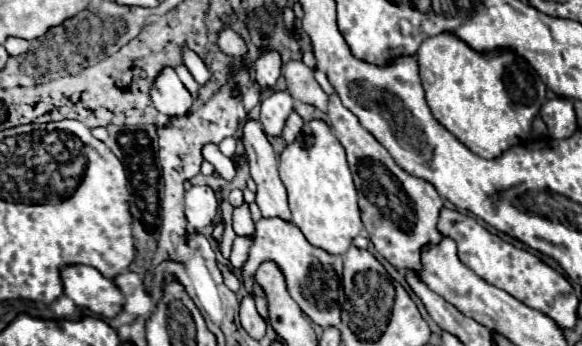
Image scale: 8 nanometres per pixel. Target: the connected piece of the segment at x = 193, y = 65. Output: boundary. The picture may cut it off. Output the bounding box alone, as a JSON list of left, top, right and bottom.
[183,46,209,84]

